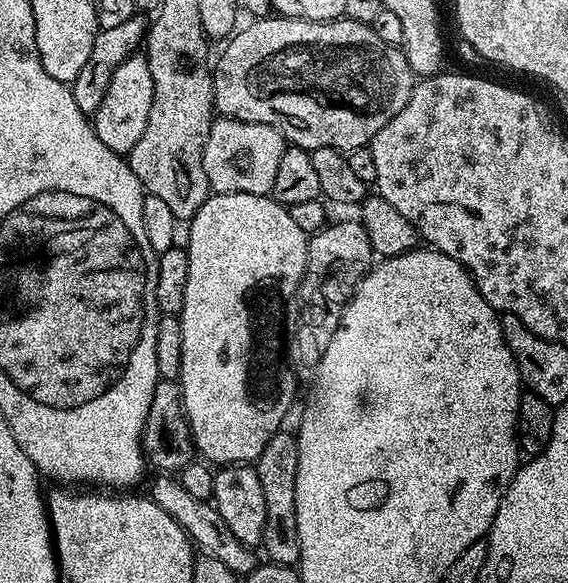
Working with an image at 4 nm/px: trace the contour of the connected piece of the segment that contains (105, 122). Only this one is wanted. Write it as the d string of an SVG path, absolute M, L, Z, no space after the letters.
M141 53L131 54L120 64L120 68L116 68L116 72L112 76L112 84L108 84L108 92L104 92L104 101L92 116L96 136L100 136L100 140L104 140L104 144L108 144L108 148L112 148L112 152L126 156L129 155L132 148L136 148L136 140L140 140L144 127L148 125L148 112L152 112L153 91L152 72L148 70L148 60Z

